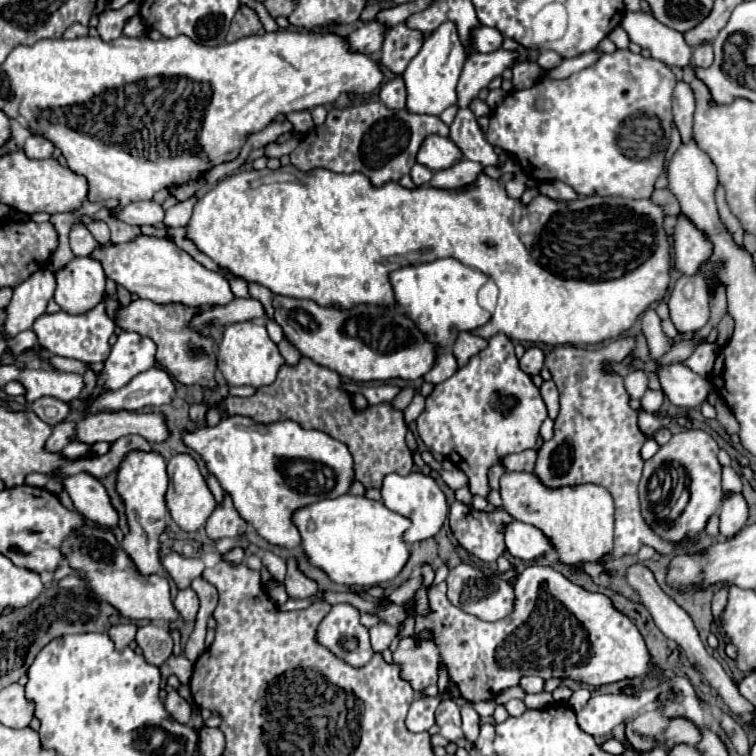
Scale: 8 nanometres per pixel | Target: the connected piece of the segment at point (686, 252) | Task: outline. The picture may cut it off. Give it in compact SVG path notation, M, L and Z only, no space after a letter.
M679 217L673 233L675 267L685 275L693 275L699 271L701 263L709 259L709 255L711 243L705 239L705 235L689 219Z

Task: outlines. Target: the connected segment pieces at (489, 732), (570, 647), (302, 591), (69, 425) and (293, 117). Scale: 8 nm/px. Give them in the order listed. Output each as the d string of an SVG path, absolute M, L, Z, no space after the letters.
M485 723L485 725L481 725L481 733L479 733L479 739L475 741L475 747L481 749L481 745L485 741L493 741L493 739L495 739L495 727L489 725L489 723Z
M531 565L523 573L519 573L515 589L517 589L515 611L501 621L483 623L481 619L465 613L463 609L457 609L447 599L445 581L439 585L429 585L427 587L429 613L419 615L415 607L409 607L407 617L415 619L415 633L427 631L431 633L431 637L419 639L415 635L405 635L399 639L399 645L393 653L393 661L401 665L401 677L409 679L413 689L421 693L429 685L437 685L439 669L447 667L449 681L459 689L461 697L465 701L479 703L479 701L493 701L501 691L519 685L521 677L525 675L539 675L543 679L563 677L599 687L605 683L639 677L649 671L649 651L645 647L641 633L623 613L619 613L613 607L609 597L601 593L589 593L583 587L565 579L559 571L541 565Z
M293 557L287 559L287 577L285 577L285 589L289 593L289 597L297 597L297 599L303 599L303 597L311 597L317 593L317 583L309 577L305 577L301 571L299 571L299 565Z
M63 421L57 427L53 427L53 435L47 441L47 449L49 451L61 451L65 445L69 445L73 441L73 425L77 425L75 421Z
M297 111L297 113L289 113L287 115L287 120L293 123L295 131L302 134L309 133L315 128L313 119L311 119L311 113L309 113L309 111Z

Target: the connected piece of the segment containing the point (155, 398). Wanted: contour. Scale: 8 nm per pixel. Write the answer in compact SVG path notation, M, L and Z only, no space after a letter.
M153 367L149 371L139 373L123 389L91 397L85 407L85 417L99 411L119 411L119 409L137 411L143 407L159 407L171 401L173 391L175 385L171 375L161 367Z

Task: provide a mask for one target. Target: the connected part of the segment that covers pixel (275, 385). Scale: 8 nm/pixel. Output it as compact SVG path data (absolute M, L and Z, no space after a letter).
M301 357L297 365L285 363L277 379L267 387L259 387L251 397L229 395L221 403L209 405L207 425L217 425L221 421L221 409L225 409L227 415L247 415L257 423L291 419L299 425L319 425L319 431L329 433L349 447L355 461L355 479L367 489L381 489L381 481L389 473L409 475L413 471L413 457L405 443L407 425L403 421L403 411L395 409L389 401L357 409L353 405L353 395L341 387L339 373L309 361L309 357Z

